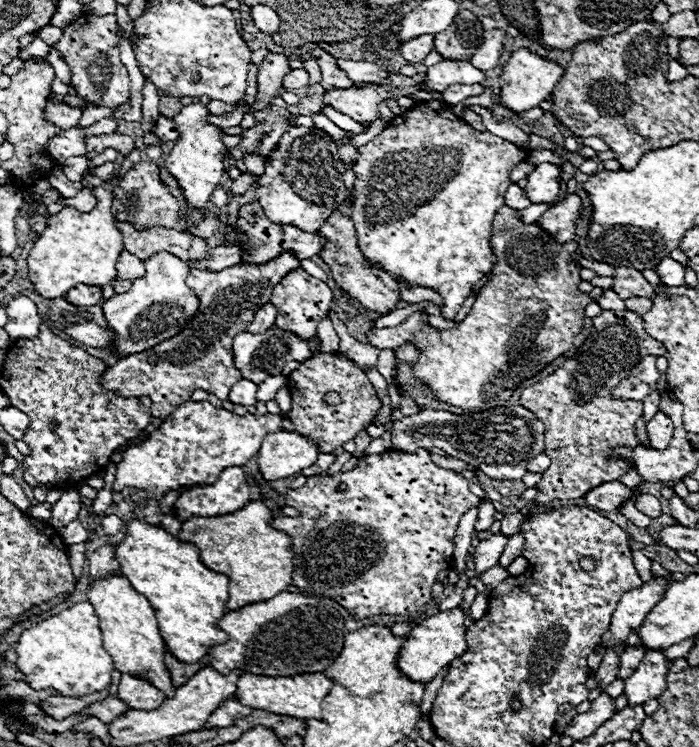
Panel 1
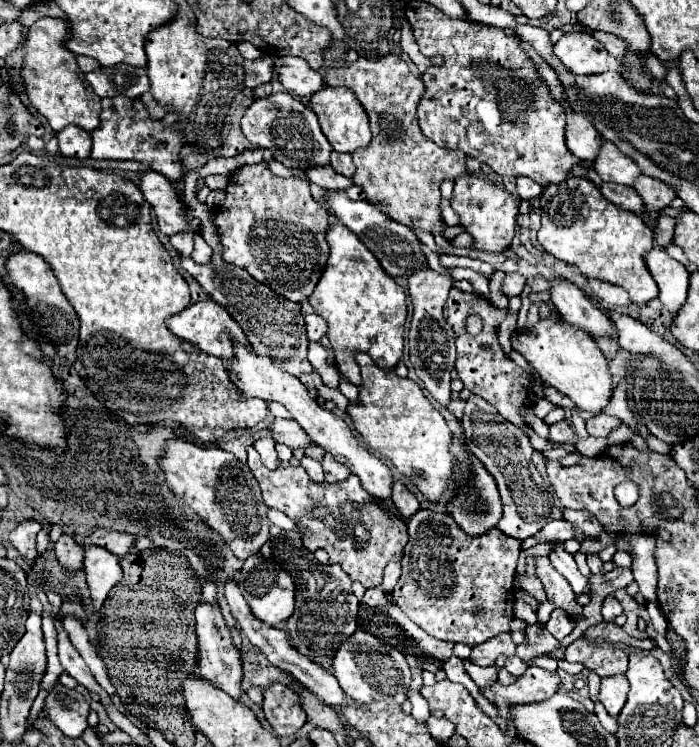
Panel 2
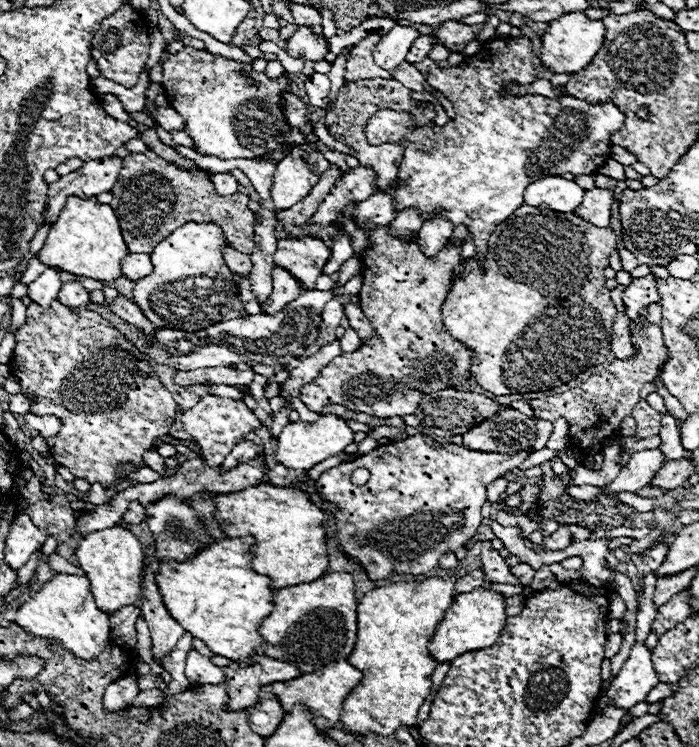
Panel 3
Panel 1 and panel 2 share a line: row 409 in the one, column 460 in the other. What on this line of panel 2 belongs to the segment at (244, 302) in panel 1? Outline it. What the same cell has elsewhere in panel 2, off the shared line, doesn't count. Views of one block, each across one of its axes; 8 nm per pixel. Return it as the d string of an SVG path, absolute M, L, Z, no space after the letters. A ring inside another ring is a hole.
M388 54L374 62L358 58L352 66L328 66L326 84L350 88L370 118L372 142L368 148L352 154L356 164L352 182L360 186L368 202L386 216L430 234L442 234L448 224L442 222L440 184L446 178L456 180L456 176L468 172L466 154L440 148L422 134L418 124L418 104L426 92L422 78L414 76L404 60Z

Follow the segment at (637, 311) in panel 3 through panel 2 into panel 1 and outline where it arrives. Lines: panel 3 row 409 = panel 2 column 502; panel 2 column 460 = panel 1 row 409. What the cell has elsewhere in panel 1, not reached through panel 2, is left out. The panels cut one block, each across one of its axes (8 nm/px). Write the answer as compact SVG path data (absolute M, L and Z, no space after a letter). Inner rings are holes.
M604 310L592 318L592 334L574 358L566 360L564 366L542 382L522 390L520 404L532 410L546 426L546 454L552 460L544 478L536 484L540 492L536 502L548 504L552 500L582 498L592 488L620 480L620 476L630 470L630 460L610 460L610 454L616 446L640 446L634 426L643 415L643 403L614 399L610 390L626 378L644 356L656 356L660 352L662 356L666 354L664 344L644 330L640 314L630 310Z

